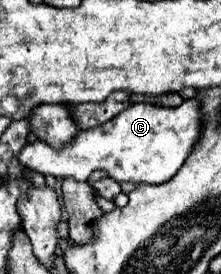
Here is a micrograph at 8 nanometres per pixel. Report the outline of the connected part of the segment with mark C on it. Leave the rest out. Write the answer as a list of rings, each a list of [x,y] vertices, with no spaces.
[[[185,100],[177,108],[133,104],[101,126],[79,130],[77,136],[61,148],[53,148],[41,140],[35,140],[19,152],[17,160],[25,168],[44,176],[71,176],[79,182],[85,182],[91,172],[103,170],[117,182],[163,184],[175,176],[199,140],[199,122],[201,116],[195,100]]]

